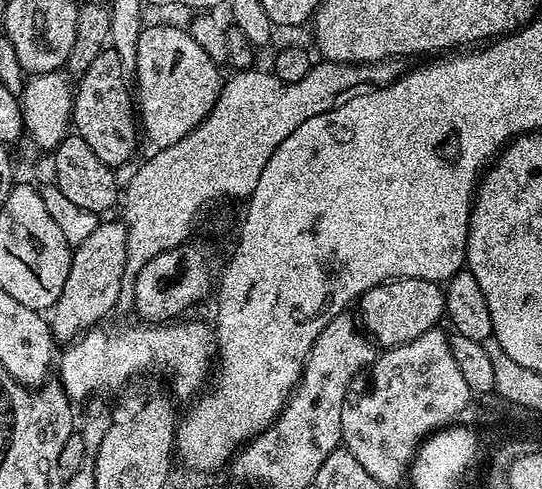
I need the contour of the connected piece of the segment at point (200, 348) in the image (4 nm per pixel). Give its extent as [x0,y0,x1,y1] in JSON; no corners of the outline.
[58,319,218,402]

